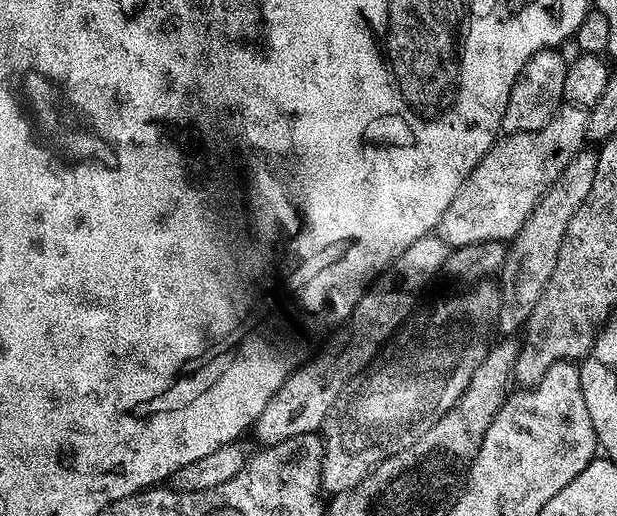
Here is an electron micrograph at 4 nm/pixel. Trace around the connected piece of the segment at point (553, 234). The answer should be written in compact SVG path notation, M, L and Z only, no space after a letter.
M582 148L573 157L571 164L567 164L567 168L559 172L555 184L547 188L547 192L537 201L523 228L519 228L519 232L508 243L505 265L499 271L501 315L498 325L502 335L516 335L529 321L535 304L539 304L539 296L543 296L543 288L547 288L551 272L555 272L555 260L559 260L559 248L563 244L567 224L571 224L571 216L579 212L579 204L583 204L583 200L587 200L587 192L591 192L596 167L597 150Z

